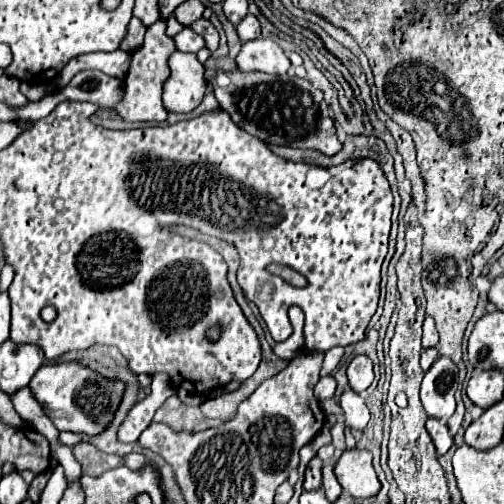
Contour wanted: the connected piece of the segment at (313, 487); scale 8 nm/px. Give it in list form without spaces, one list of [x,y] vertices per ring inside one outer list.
[[[313,457],[311,463],[307,465],[303,487],[305,491],[317,491],[321,487],[321,459],[319,457]]]

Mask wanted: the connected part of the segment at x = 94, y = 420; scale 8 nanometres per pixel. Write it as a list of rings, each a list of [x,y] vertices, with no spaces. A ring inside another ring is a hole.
[[[55,363],[41,367],[29,381],[33,397],[43,405],[45,413],[51,417],[59,431],[75,431],[95,435],[101,433],[113,419],[113,413],[121,401],[125,385],[121,381],[111,381],[99,373],[85,369],[79,363]],[[119,391],[119,397],[117,397]]]

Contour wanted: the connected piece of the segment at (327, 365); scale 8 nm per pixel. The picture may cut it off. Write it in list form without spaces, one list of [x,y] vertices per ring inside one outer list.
[[[333,347],[325,353],[325,361],[323,361],[323,369],[321,369],[321,375],[331,375],[333,369],[339,365],[343,357],[343,347]]]

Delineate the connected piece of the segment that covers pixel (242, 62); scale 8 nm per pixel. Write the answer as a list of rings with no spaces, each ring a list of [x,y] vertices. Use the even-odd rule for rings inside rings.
[[[261,37],[243,43],[237,55],[237,65],[241,71],[263,71],[271,75],[281,75],[289,71],[291,61],[275,41]]]

